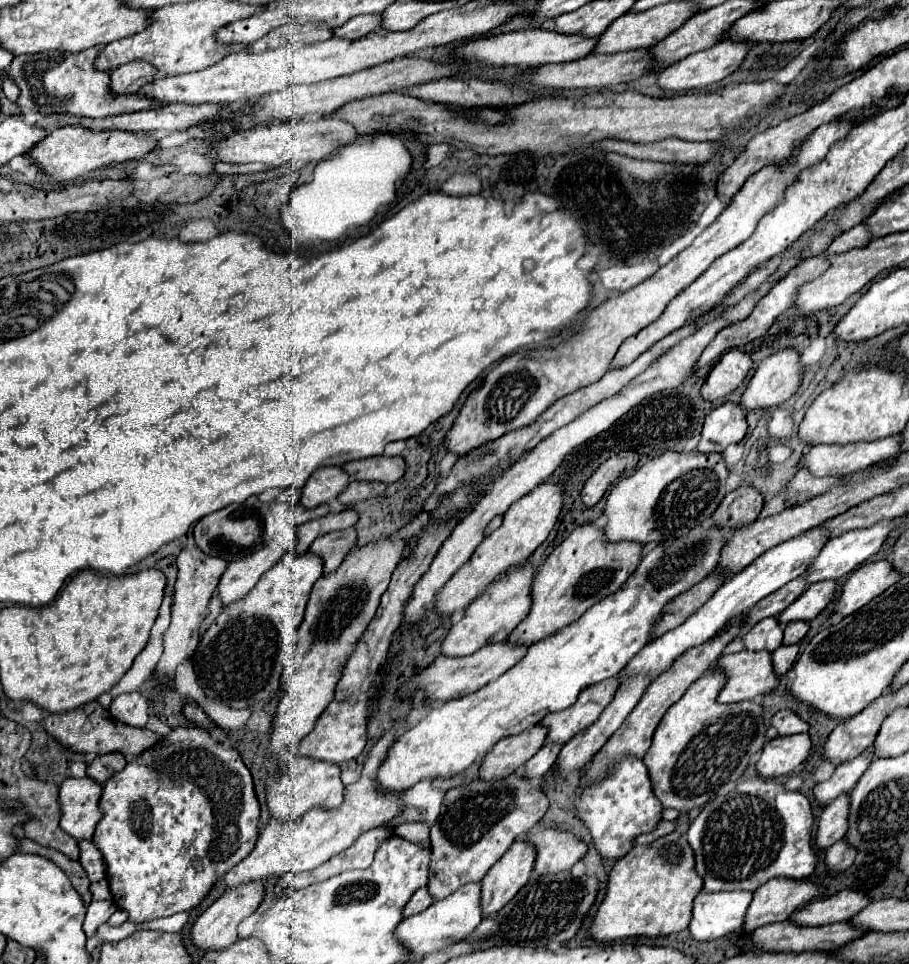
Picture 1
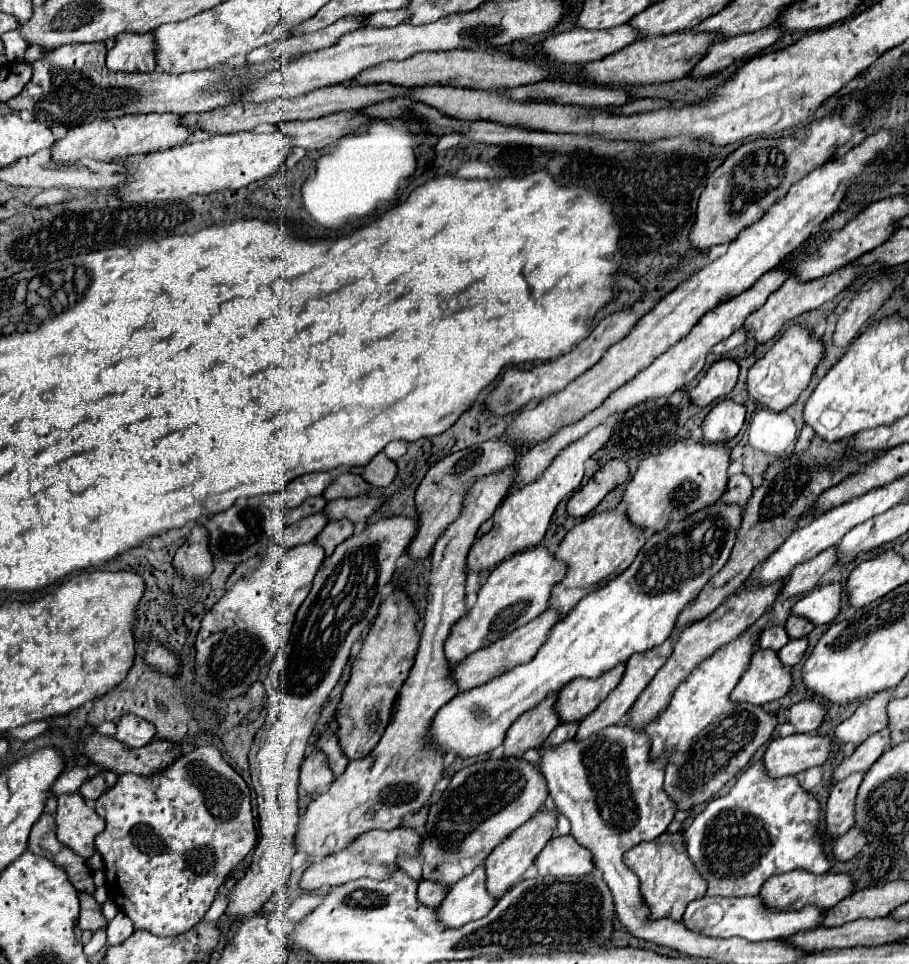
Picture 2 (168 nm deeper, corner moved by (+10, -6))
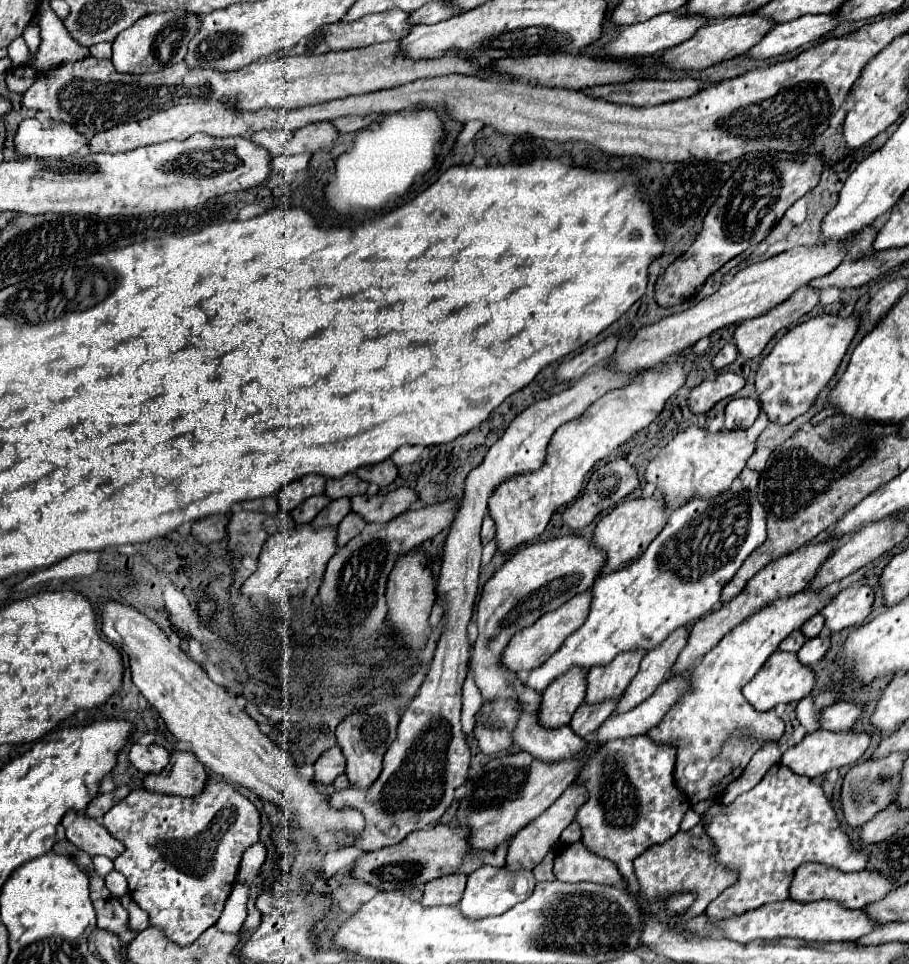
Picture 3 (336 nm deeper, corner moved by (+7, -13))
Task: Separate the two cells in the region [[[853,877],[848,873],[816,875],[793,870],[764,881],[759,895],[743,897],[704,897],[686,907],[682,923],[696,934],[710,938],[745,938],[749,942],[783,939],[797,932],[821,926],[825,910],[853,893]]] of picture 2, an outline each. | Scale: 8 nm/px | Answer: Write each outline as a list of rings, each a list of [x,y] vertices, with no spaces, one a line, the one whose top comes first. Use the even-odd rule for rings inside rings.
[[[799,869],[769,877],[759,890],[759,896],[762,899],[762,904],[768,910],[798,911],[807,906],[816,906],[825,911],[852,894],[853,885],[853,877],[848,873],[816,875]]]
[[[757,896],[743,897],[704,897],[693,900],[686,907],[682,923],[696,934],[710,938],[745,938],[749,942],[783,939],[797,932],[812,930],[821,926],[825,911],[816,906],[807,906],[798,911],[768,910],[762,904],[762,899]]]

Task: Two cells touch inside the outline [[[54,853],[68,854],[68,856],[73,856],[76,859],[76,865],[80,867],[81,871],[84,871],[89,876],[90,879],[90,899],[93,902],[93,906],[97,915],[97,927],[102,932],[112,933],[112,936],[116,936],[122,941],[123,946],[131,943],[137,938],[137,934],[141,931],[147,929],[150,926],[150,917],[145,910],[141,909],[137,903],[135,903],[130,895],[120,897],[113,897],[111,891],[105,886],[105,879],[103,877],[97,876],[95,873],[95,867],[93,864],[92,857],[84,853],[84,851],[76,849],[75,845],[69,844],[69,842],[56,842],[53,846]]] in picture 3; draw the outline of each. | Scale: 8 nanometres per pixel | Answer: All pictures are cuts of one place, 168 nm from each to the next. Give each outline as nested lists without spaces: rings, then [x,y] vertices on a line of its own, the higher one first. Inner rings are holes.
[[[56,842],[54,853],[68,854],[76,859],[76,865],[84,871],[90,879],[90,899],[97,915],[97,927],[102,932],[112,933],[122,941],[123,946],[137,938],[137,931],[129,929],[129,913],[117,897],[105,886],[105,879],[97,876],[92,857],[84,851],[76,849],[69,842]]]
[[[130,893],[120,897],[119,901],[121,901],[121,905],[123,905],[129,913],[129,923],[127,924],[129,925],[129,929],[140,933],[150,926],[150,917],[148,917],[148,913],[133,901]]]

